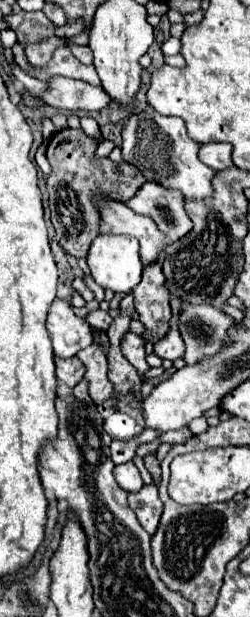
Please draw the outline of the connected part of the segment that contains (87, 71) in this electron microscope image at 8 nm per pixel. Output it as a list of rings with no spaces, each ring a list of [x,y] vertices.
[[[58,48],[50,60],[48,66],[44,68],[38,68],[36,70],[36,78],[40,80],[48,80],[50,76],[54,74],[60,74],[60,76],[68,76],[68,78],[78,78],[78,80],[84,80],[84,82],[90,82],[94,86],[100,84],[100,78],[96,74],[96,68],[94,66],[86,66],[82,64],[80,60],[74,58],[74,54],[70,52],[70,48]]]

